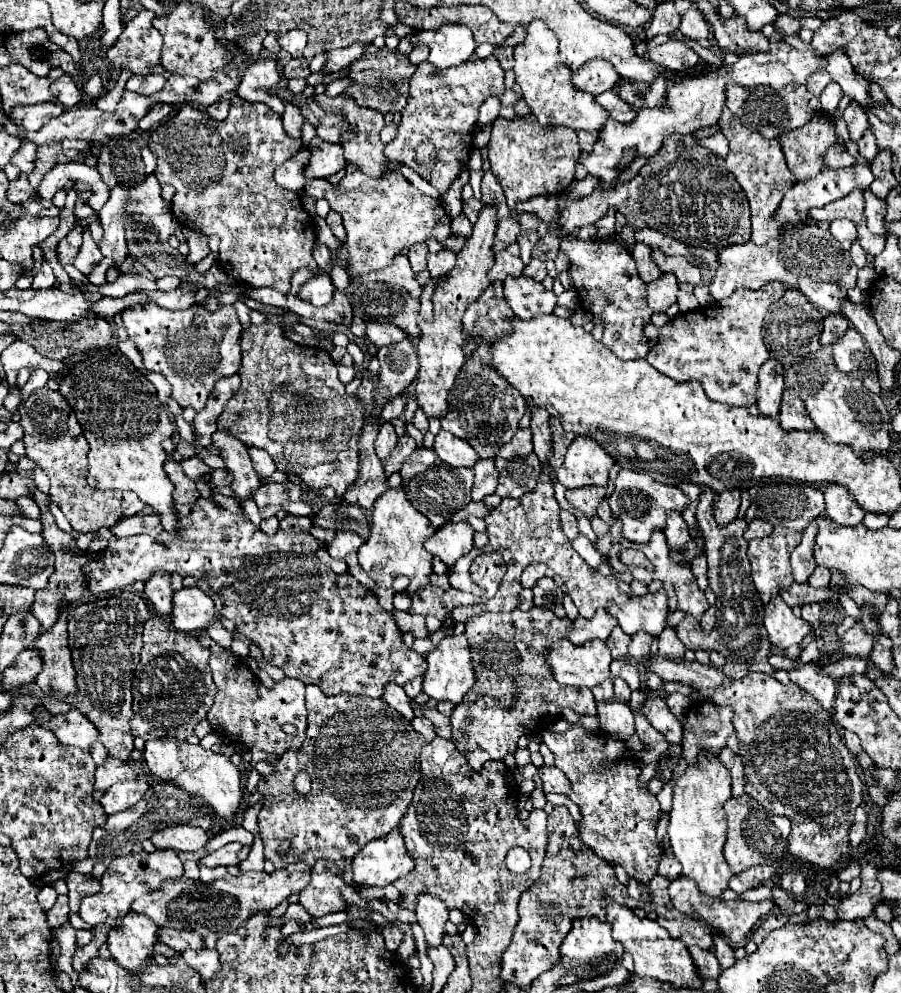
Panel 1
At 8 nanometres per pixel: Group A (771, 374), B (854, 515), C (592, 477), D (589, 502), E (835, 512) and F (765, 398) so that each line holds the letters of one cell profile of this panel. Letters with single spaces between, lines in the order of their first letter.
A F
B E
C
D

